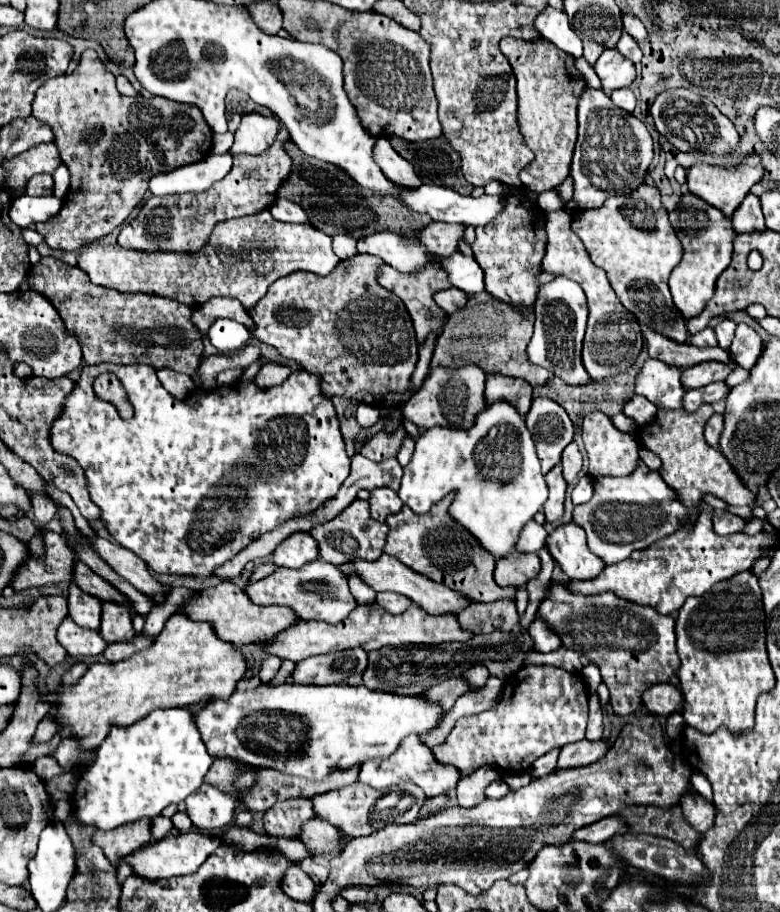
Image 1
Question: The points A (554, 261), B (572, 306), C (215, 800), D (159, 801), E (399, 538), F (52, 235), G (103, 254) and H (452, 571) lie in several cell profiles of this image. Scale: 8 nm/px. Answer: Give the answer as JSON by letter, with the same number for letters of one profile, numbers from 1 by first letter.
{"A":1,"B":2,"C":3,"D":4,"E":5,"F":6,"G":7,"H":5}

